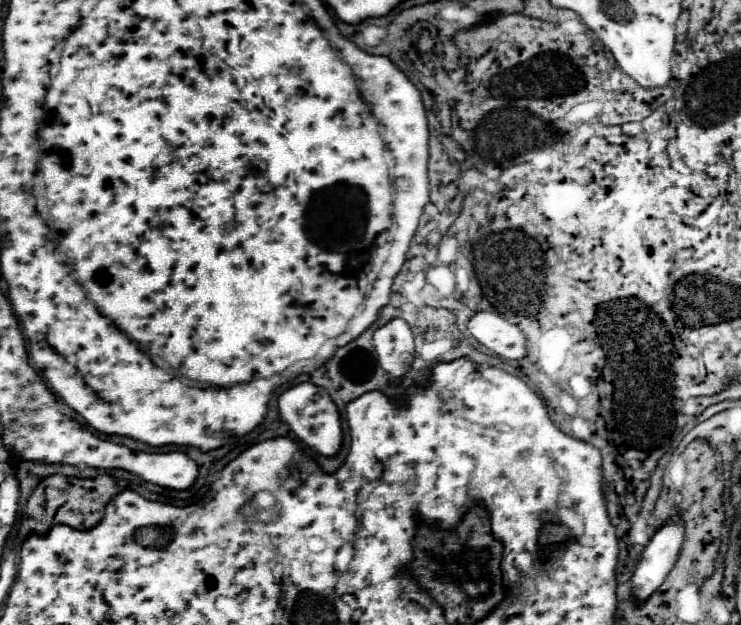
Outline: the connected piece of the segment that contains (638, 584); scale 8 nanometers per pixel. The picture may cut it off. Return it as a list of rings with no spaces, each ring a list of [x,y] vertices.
[[[672,515],[650,539],[632,577],[632,595],[636,601],[648,599],[666,579],[680,557],[684,543],[682,515]]]

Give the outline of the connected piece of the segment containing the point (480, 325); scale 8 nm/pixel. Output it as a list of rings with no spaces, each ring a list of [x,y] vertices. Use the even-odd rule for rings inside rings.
[[[492,311],[474,313],[468,321],[468,331],[502,359],[526,357],[526,335]]]

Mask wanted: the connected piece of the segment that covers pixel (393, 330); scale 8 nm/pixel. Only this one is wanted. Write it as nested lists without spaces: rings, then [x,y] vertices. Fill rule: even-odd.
[[[392,319],[374,331],[378,364],[394,379],[400,379],[414,359],[414,337],[404,319]]]

